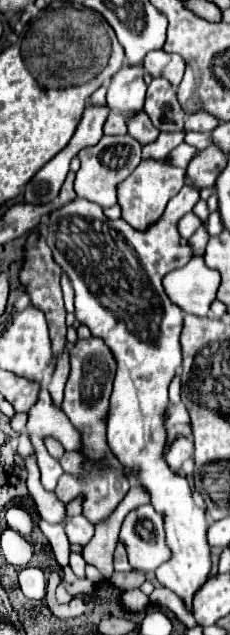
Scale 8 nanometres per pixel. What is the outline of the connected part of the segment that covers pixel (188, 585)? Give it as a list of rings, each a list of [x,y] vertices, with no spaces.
[[[184,186],[168,202],[166,212],[162,214],[162,220],[158,220],[158,224],[150,226],[146,232],[138,232],[130,228],[130,224],[126,224],[122,218],[118,220],[106,218],[98,204],[76,198],[74,202],[50,214],[48,238],[46,238],[54,254],[54,260],[68,274],[72,288],[76,292],[76,298],[74,298],[76,318],[80,320],[80,324],[86,324],[90,328],[92,336],[102,336],[102,340],[106,340],[108,348],[112,348],[118,360],[118,376],[114,380],[114,392],[110,398],[108,446],[114,452],[114,456],[120,460],[122,466],[140,470],[138,484],[142,484],[150,492],[152,506],[166,516],[164,520],[166,542],[170,544],[170,550],[174,550],[174,556],[172,560],[168,560],[156,570],[156,578],[162,586],[172,590],[176,596],[180,596],[190,612],[192,612],[194,594],[206,584],[210,576],[212,558],[210,558],[210,546],[206,542],[206,528],[208,528],[206,512],[192,502],[192,492],[190,492],[188,482],[182,476],[174,474],[162,456],[164,444],[166,444],[164,414],[168,408],[168,384],[182,364],[180,330],[182,330],[182,318],[184,318],[184,312],[178,310],[168,300],[162,288],[162,278],[168,272],[182,268],[190,262],[190,248],[180,246],[176,224],[184,214],[192,212],[198,200],[200,200],[200,190],[194,186]]]

